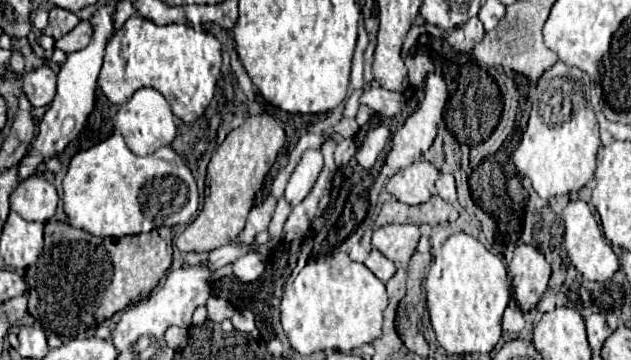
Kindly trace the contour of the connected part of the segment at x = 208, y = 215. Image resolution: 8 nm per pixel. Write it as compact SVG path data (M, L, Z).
M267 112L248 117L238 129L228 133L224 143L214 151L208 163L208 191L200 215L176 239L176 247L184 253L208 253L222 245L232 243L244 229L248 211L254 205L256 191L262 187L270 165L276 161L278 151L284 147L284 129L280 122Z

